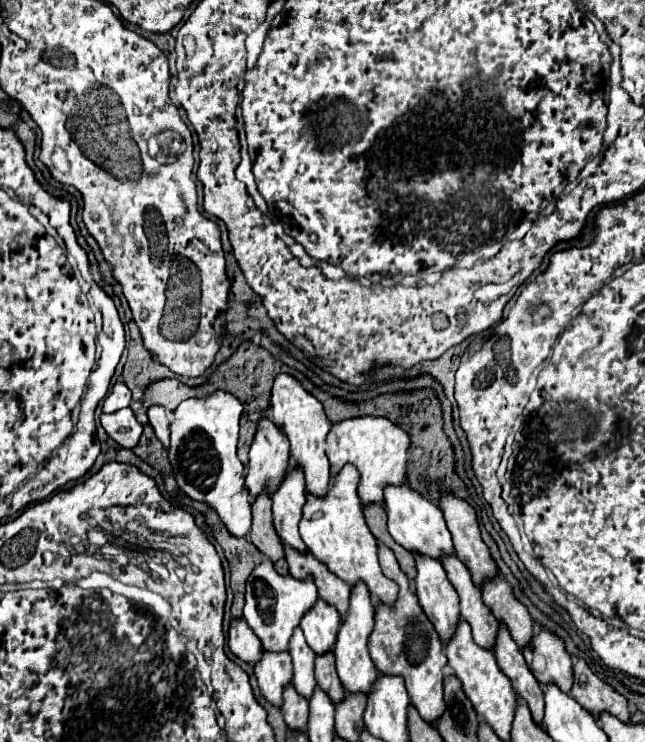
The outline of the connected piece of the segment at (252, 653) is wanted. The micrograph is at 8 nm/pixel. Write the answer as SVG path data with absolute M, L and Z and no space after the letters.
M245 619L231 621L229 649L235 657L239 657L241 661L245 661L249 665L257 665L261 661L261 653L263 653L261 641L253 635L253 631L249 631Z

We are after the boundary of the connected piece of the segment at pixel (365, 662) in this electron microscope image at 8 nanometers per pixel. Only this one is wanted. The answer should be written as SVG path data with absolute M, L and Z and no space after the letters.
M357 583L351 589L351 605L349 605L349 615L347 619L341 623L339 635L337 635L337 643L335 643L335 661L337 661L337 673L339 679L345 687L345 691L361 691L363 695L367 695L375 681L377 681L377 669L369 657L369 635L373 631L373 615L375 615L375 607L369 599L369 591L365 587L365 583Z

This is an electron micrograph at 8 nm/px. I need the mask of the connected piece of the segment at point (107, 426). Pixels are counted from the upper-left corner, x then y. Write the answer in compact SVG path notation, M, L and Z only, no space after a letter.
M127 407L127 409L121 409L117 413L103 413L101 415L101 425L105 429L105 433L117 441L123 449L133 449L137 447L139 443L139 437L143 433L143 427L141 423L135 419L133 411Z

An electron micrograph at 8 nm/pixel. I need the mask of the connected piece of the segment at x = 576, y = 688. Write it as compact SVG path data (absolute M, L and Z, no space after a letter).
M577 659L575 663L575 683L571 689L571 697L577 699L595 719L599 719L601 713L609 713L617 719L623 719L623 723L629 723L629 707L627 699L619 695L611 685L603 683L583 659Z

